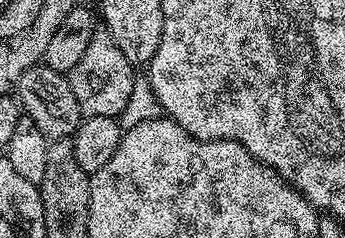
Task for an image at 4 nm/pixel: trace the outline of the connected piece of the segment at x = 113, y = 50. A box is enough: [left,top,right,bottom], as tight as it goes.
[66,28,138,119]

